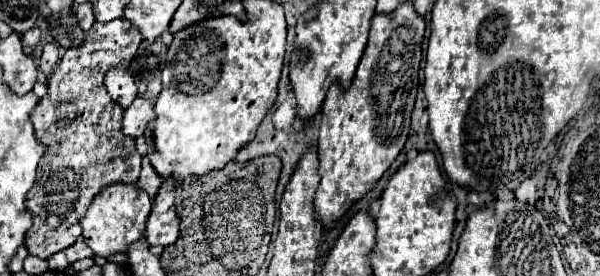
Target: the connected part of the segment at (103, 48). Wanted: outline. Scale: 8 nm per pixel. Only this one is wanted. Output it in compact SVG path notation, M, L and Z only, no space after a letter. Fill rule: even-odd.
M125 17L115 19L111 23L95 21L93 27L85 33L83 47L67 49L61 57L55 71L47 77L47 95L39 99L37 107L31 111L31 121L35 129L35 137L41 145L47 147L43 159L37 167L37 179L31 191L27 193L25 205L33 215L33 227L25 235L25 247L29 255L49 259L57 251L67 249L77 241L81 235L79 221L85 217L87 207L91 205L93 197L107 185L113 183L135 183L141 171L141 157L135 149L135 139L121 133L121 119L123 107L117 105L103 85L103 75L115 67L129 67L131 59L135 57L139 43L143 41L139 29L131 25Z

